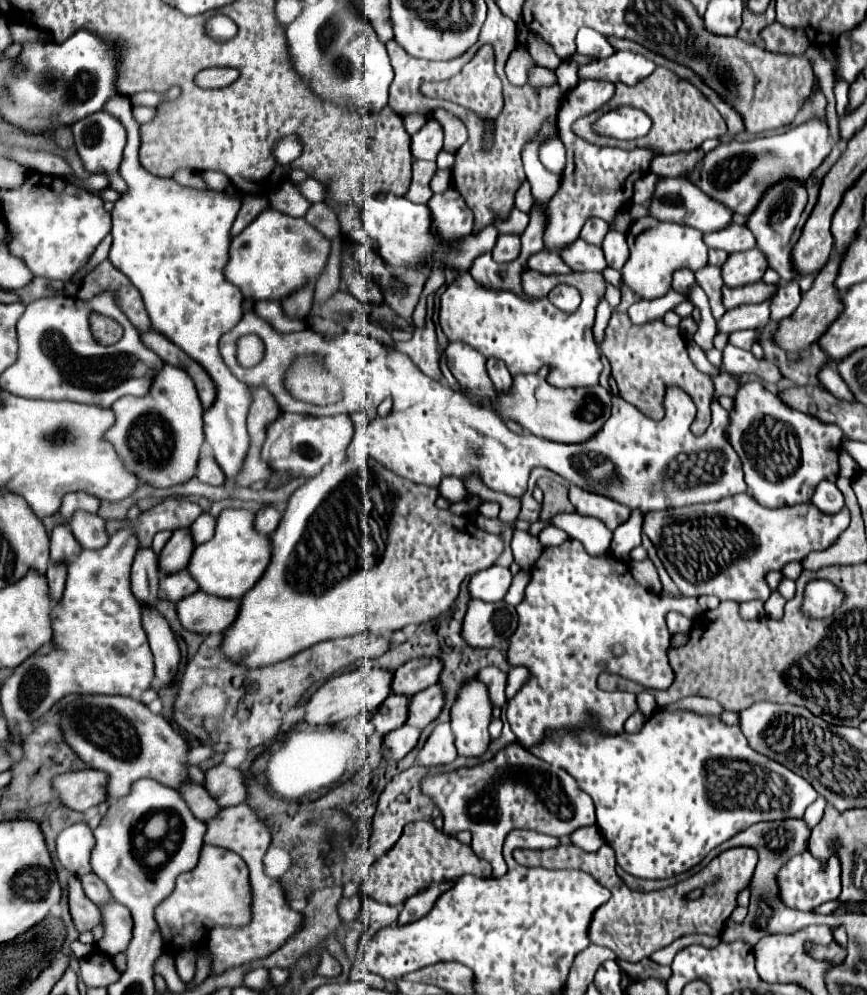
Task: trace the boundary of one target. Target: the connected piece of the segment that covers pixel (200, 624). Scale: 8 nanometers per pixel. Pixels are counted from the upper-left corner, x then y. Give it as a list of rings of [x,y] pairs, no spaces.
[[[193,593],[177,603],[177,615],[187,631],[209,635],[223,633],[237,617],[239,601],[219,599],[207,593]]]

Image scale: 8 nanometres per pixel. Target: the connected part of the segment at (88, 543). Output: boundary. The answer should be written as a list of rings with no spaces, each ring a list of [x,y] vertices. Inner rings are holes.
[[[81,511],[81,513],[75,513],[75,517],[71,517],[69,525],[83,549],[97,551],[103,545],[107,545],[109,533],[105,529],[105,521],[99,515],[89,515]]]

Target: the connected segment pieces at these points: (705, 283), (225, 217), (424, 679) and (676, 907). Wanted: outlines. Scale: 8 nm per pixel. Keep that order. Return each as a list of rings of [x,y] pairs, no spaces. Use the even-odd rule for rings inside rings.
[[[703,267],[697,271],[697,283],[703,287],[703,291],[709,297],[711,303],[711,311],[713,317],[719,319],[725,313],[725,307],[721,303],[721,287],[723,287],[723,279],[721,279],[721,269],[719,267]]]
[[[123,95],[111,97],[111,101],[107,101],[103,111],[111,113],[115,119],[119,119],[123,123],[123,127],[127,129],[127,145],[125,145],[125,155],[123,155],[123,163],[121,163],[121,177],[127,181],[127,191],[119,195],[119,199],[115,201],[115,207],[111,211],[113,245],[109,251],[109,261],[121,273],[125,273],[131,279],[131,283],[139,289],[153,329],[157,333],[165,335],[177,347],[181,347],[213,379],[213,383],[217,387],[217,397],[215,397],[215,403],[209,409],[205,409],[205,413],[203,413],[205,441],[207,441],[207,447],[213,453],[215,461],[223,469],[223,473],[227,477],[235,477],[241,469],[241,463],[243,463],[247,447],[249,447],[245,419],[247,419],[247,411],[251,405],[251,395],[249,395],[249,387],[245,383],[241,383],[223,363],[219,349],[217,349],[217,343],[219,343],[219,337],[227,331],[231,331],[243,317],[243,313],[241,313],[243,295],[235,285],[231,285],[223,277],[223,267],[225,267],[227,257],[229,257],[231,225],[233,225],[237,211],[241,207],[241,199],[229,197],[223,191],[185,187],[173,179],[155,177],[155,175],[147,173],[141,167],[141,163],[137,161],[139,123],[131,115],[131,101]]]
[[[411,659],[393,673],[391,693],[413,697],[439,681],[441,665],[435,659]]]
[[[559,845],[553,849],[517,849],[515,859],[519,865],[527,867],[547,867],[547,869],[579,869],[587,871],[595,881],[599,881],[603,887],[611,891],[611,899],[603,903],[595,917],[591,919],[589,937],[591,943],[609,947],[613,953],[617,953],[619,959],[637,963],[643,957],[649,957],[651,953],[667,947],[675,939],[691,933],[705,933],[719,937],[723,931],[724,921],[729,919],[731,911],[737,907],[735,899],[737,893],[749,883],[755,865],[757,865],[757,853],[751,847],[735,847],[727,849],[721,855],[717,855],[707,867],[703,867],[699,873],[689,877],[687,881],[681,881],[677,885],[671,885],[661,891],[649,891],[639,893],[631,891],[623,879],[615,873],[615,853],[609,845],[603,845],[601,849],[587,853],[581,851],[575,845]],[[693,889],[703,889],[703,895],[693,901],[683,901],[683,895],[687,895]]]

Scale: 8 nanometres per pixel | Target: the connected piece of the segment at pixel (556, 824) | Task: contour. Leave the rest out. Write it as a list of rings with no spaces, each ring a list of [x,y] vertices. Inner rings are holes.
[[[519,741],[501,751],[503,757],[491,757],[475,767],[459,767],[453,771],[435,771],[421,779],[419,787],[431,797],[443,815],[443,831],[447,835],[471,831],[471,849],[493,867],[493,877],[507,871],[503,861],[503,841],[513,829],[529,829],[553,837],[563,837],[579,827],[595,825],[595,805],[583,793],[577,781],[555,765],[539,761]]]

